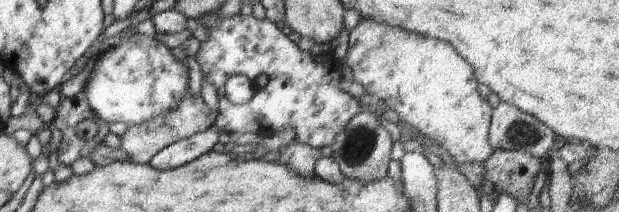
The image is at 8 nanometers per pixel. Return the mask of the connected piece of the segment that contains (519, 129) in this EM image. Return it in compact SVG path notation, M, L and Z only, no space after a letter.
M508 102L492 110L488 141L494 150L516 150L547 158L555 133L536 117Z

